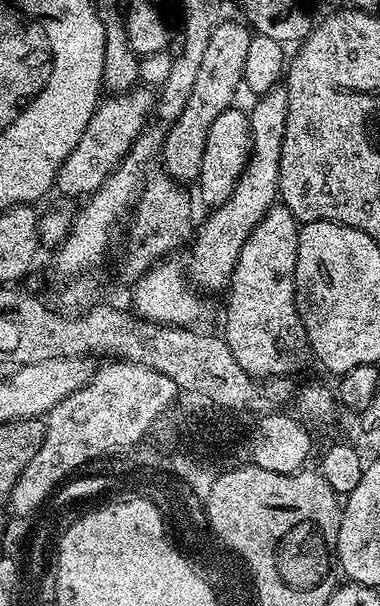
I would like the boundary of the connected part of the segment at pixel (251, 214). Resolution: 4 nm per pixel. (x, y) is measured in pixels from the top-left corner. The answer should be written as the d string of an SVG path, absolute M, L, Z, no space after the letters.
M276 86L260 95L255 102L256 104L249 108L251 156L247 159L247 166L235 181L235 189L228 200L219 207L210 209L206 213L208 216L203 221L198 221L189 244L191 257L185 260L185 271L190 283L204 293L222 293L228 287L237 266L237 258L241 254L241 246L245 246L249 234L276 203L279 194L281 142L285 136L285 122L289 114L287 89Z

